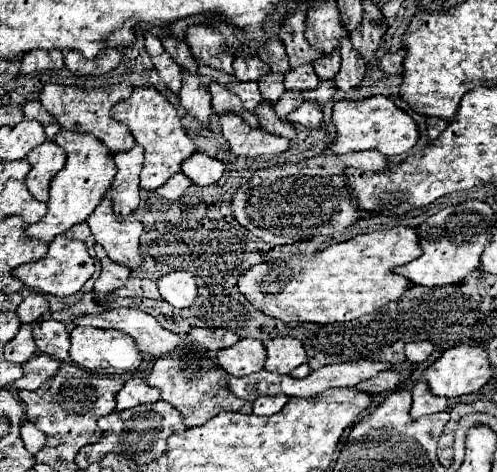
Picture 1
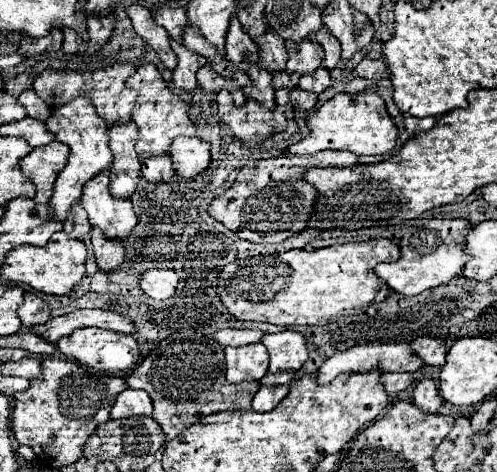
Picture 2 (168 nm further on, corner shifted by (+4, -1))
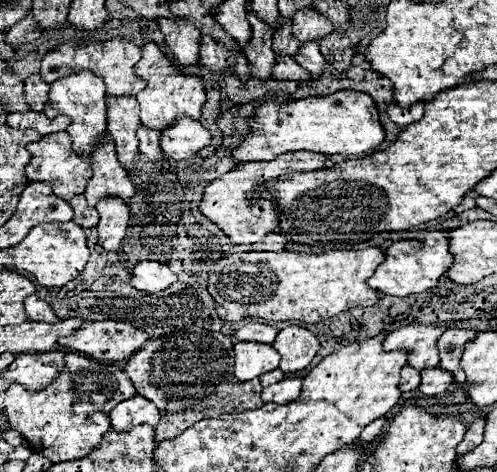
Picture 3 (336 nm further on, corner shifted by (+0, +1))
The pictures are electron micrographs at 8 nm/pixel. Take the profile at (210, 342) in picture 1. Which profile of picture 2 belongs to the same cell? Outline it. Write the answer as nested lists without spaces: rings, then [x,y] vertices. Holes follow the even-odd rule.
[[[219,330],[215,332],[215,340],[221,346],[245,346],[261,342],[263,332],[261,330]]]

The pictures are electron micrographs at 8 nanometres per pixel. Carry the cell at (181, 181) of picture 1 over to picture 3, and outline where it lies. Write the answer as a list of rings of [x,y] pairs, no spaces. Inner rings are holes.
[[[139,126],[139,150],[149,162],[163,162],[165,154],[159,146],[159,132],[147,132],[147,128]]]

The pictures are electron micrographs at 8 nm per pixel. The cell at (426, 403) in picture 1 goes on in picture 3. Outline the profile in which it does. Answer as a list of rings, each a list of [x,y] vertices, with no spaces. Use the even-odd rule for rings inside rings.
[[[431,368],[431,370],[423,370],[421,372],[421,386],[419,390],[425,396],[441,396],[447,392],[449,384],[453,382],[453,374],[441,368]]]

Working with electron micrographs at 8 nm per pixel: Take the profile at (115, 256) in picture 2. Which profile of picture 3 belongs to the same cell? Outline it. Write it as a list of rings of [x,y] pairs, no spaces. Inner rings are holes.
[[[103,200],[103,204],[97,204],[97,212],[101,216],[97,224],[99,244],[109,252],[117,252],[125,238],[125,228],[129,222],[129,206],[119,204],[119,200]]]

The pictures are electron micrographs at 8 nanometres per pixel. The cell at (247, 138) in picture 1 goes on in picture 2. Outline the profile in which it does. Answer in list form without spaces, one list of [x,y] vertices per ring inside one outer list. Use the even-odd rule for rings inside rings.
[[[221,90],[217,94],[217,106],[223,124],[229,126],[245,146],[255,146],[257,142],[265,140],[271,128],[287,126],[285,106],[275,106],[275,110],[263,110],[263,106],[259,106],[259,102],[255,102],[255,98],[251,96],[247,96],[243,106],[235,106],[231,94],[227,90]]]

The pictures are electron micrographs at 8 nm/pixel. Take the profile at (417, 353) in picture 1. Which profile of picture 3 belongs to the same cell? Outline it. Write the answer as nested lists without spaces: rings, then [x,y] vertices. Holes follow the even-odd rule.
[[[445,330],[439,340],[439,352],[441,352],[441,368],[449,370],[453,374],[459,372],[459,360],[461,360],[461,352],[465,348],[467,340],[475,338],[475,330]]]

